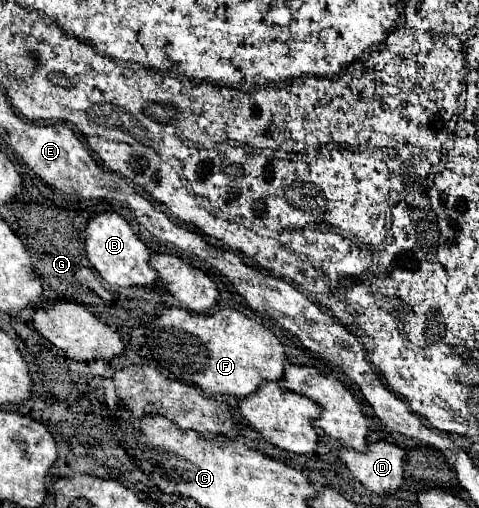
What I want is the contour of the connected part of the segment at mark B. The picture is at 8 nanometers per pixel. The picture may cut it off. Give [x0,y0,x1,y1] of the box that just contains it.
[85,211,157,287]

